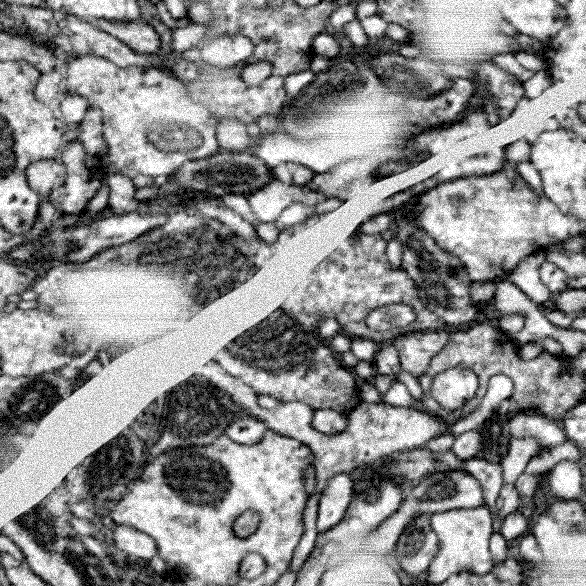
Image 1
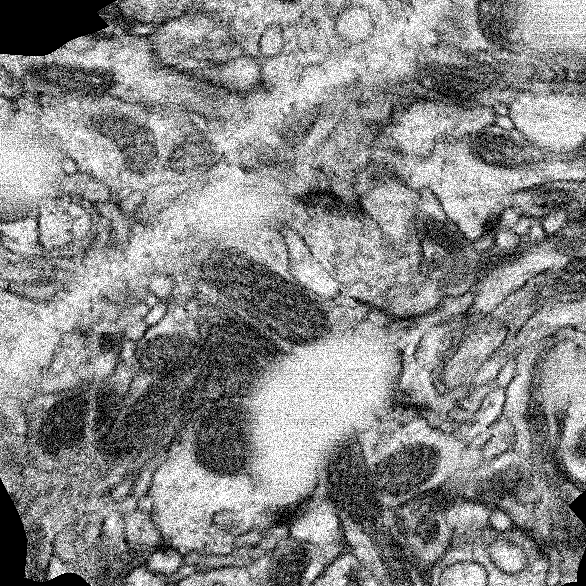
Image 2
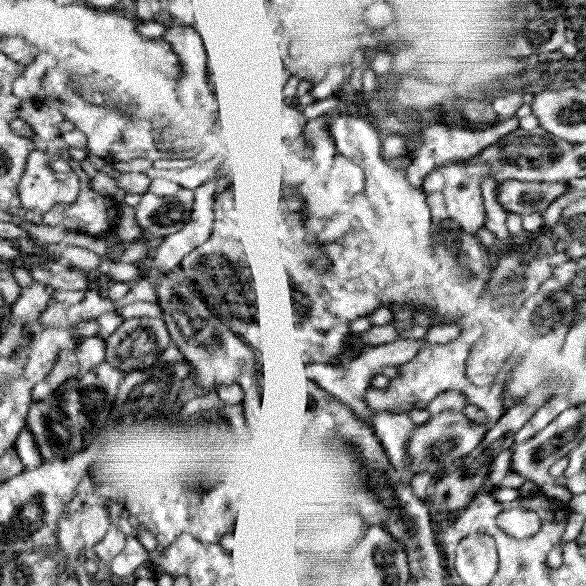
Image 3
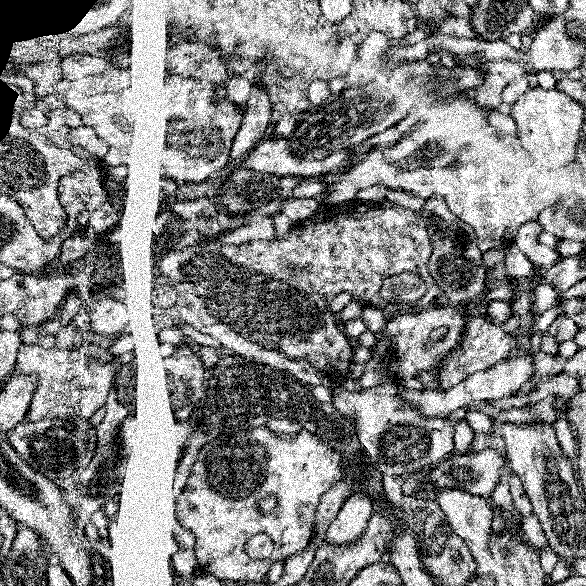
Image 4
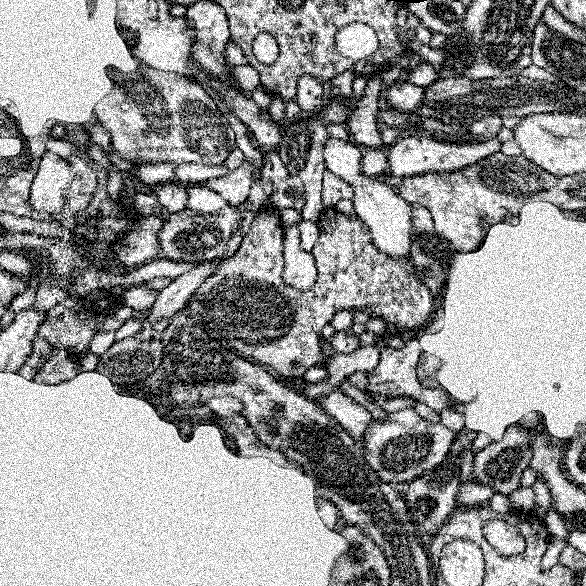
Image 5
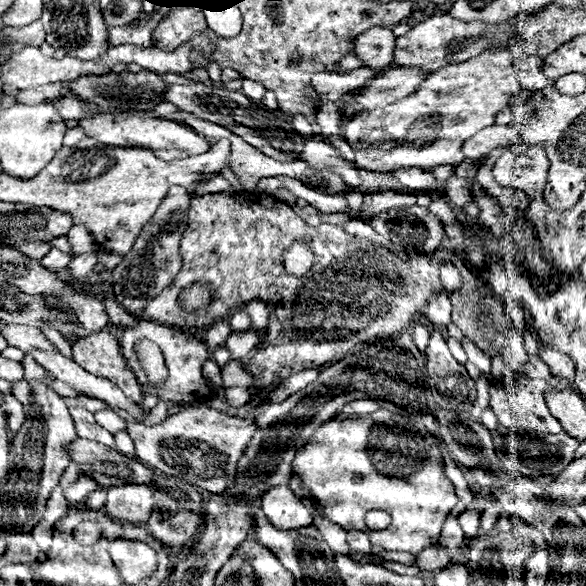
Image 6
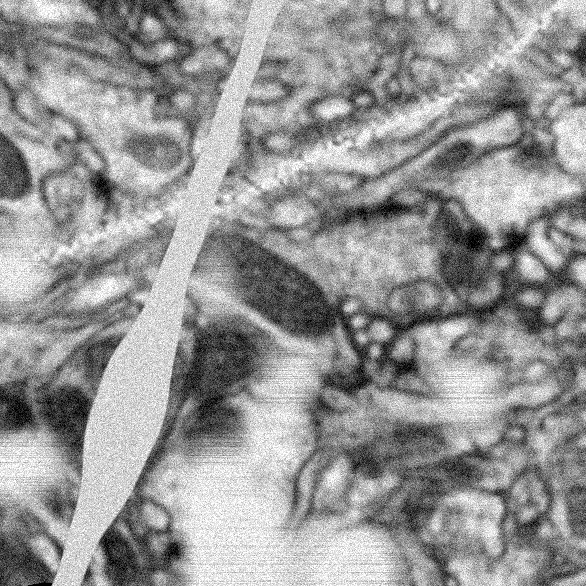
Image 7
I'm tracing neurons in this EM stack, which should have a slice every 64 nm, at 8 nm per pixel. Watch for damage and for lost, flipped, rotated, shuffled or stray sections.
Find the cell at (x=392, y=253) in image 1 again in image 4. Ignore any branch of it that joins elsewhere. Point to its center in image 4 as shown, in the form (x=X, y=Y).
(x=413, y=202)

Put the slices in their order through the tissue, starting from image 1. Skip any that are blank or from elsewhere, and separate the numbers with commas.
1, 7, 4, 6, 2, 5, 3

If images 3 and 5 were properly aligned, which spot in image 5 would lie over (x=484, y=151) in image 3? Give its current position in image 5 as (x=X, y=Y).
(x=470, y=175)

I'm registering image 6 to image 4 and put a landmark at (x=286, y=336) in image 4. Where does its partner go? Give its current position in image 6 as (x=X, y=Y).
(x=320, y=342)

